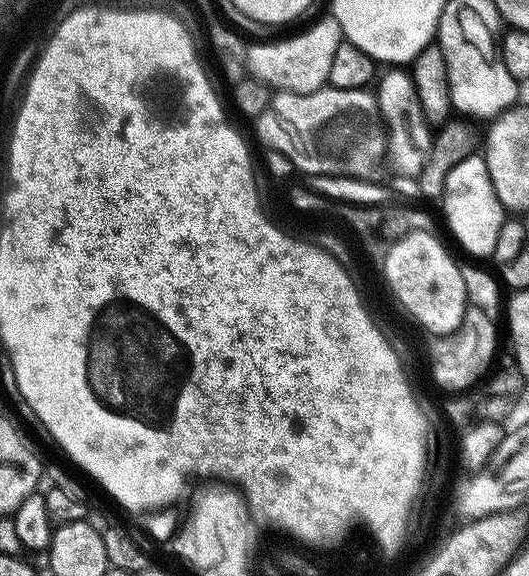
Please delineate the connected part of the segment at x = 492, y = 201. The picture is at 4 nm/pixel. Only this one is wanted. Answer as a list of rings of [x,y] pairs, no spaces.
[[[475,155],[452,167],[444,183],[440,204],[446,225],[451,235],[462,244],[463,251],[474,257],[493,258],[496,239],[500,236],[500,227],[508,219],[508,211],[500,203],[496,187],[492,187],[485,156]]]

